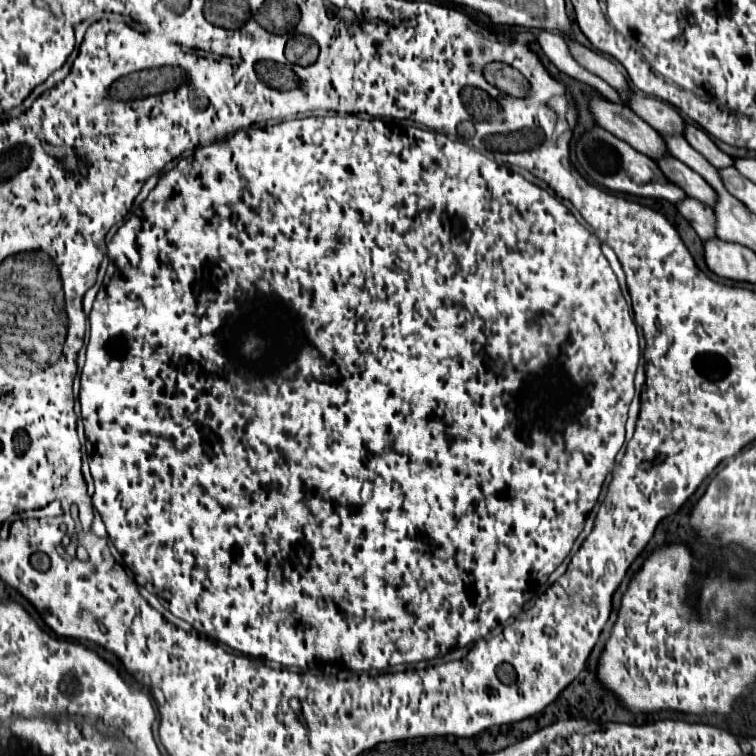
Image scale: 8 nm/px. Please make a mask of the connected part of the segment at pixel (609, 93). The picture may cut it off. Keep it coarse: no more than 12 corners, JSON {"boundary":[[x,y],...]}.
{"boundary":[[542,31],[544,53],[562,73],[622,103],[604,79],[590,73],[570,55],[562,35]]}

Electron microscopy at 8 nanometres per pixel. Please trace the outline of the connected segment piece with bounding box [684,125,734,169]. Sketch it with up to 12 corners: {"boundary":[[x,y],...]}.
{"boundary":[[686,125],[684,137],[714,167],[732,167],[734,159],[714,145],[700,127]]}

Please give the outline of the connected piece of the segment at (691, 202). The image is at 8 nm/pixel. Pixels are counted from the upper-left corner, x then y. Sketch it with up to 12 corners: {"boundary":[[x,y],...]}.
{"boundary":[[686,197],[676,207],[702,241],[716,237],[708,205]]}

